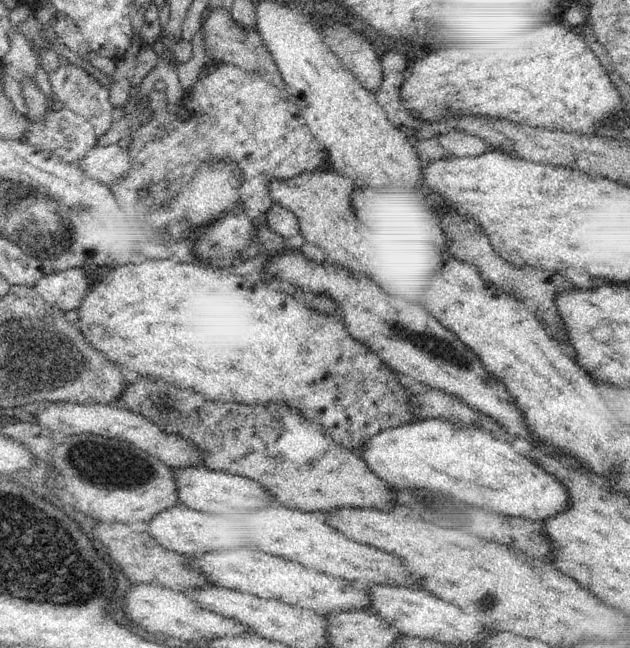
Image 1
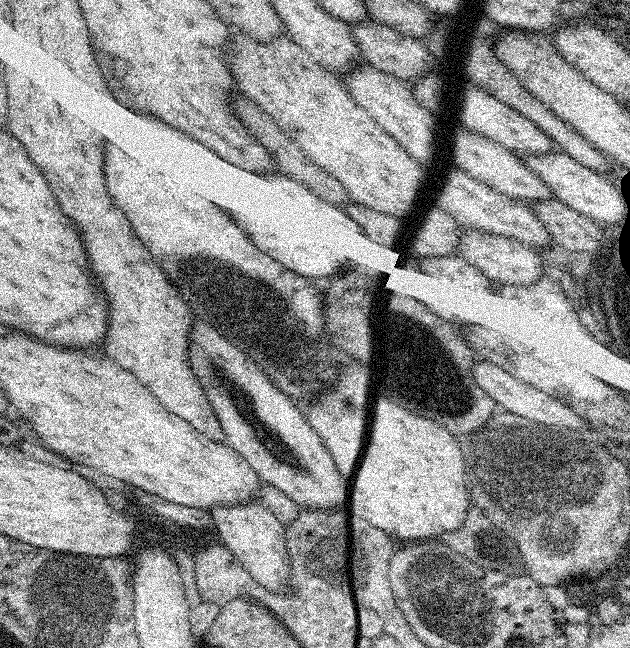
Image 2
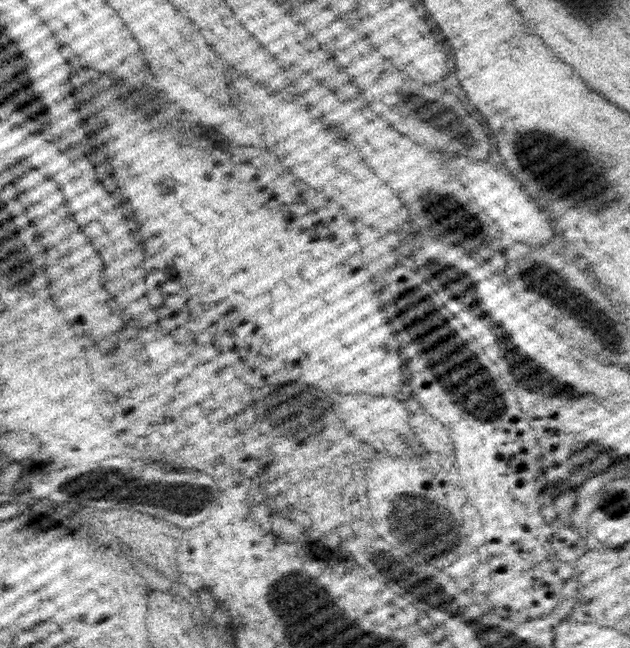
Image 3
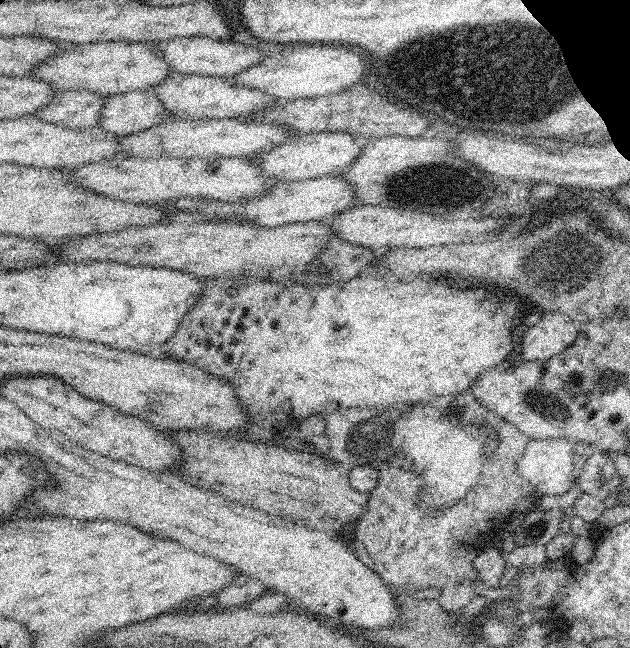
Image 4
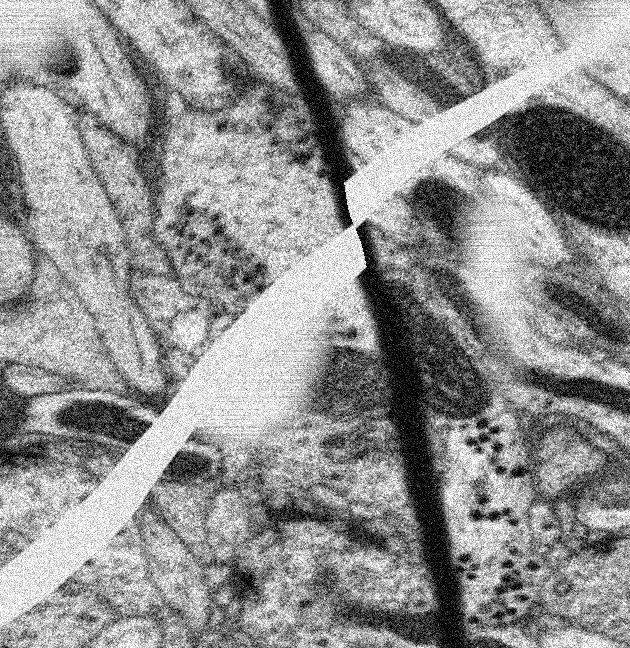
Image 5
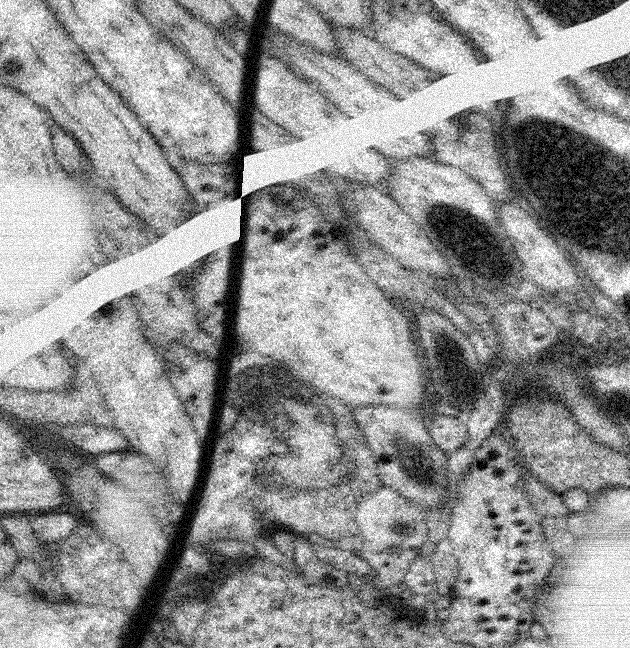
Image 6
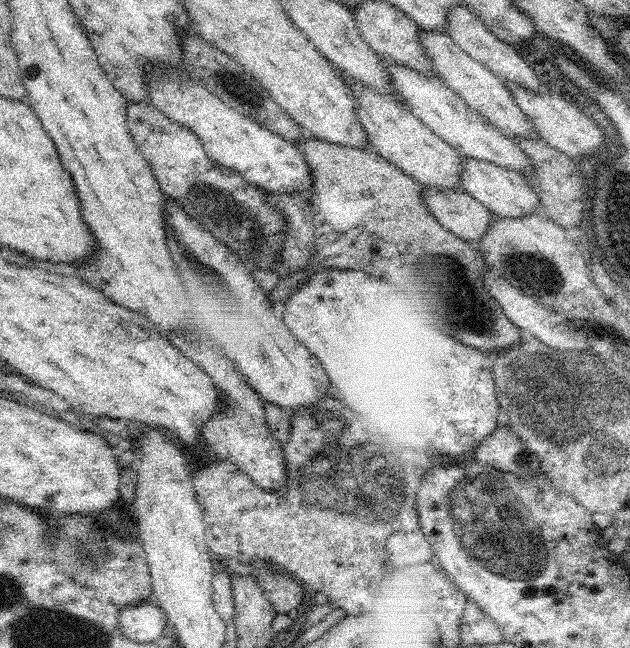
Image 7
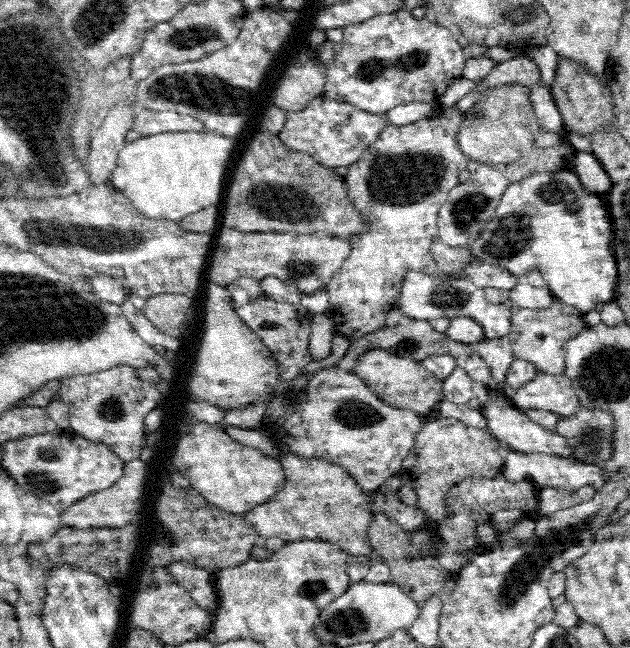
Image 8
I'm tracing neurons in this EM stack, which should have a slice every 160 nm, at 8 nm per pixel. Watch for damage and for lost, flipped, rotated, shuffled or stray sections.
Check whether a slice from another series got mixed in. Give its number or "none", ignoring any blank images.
8

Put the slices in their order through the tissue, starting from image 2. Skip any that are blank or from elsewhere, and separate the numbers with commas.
2, 7, 1, 4, 6, 5, 3

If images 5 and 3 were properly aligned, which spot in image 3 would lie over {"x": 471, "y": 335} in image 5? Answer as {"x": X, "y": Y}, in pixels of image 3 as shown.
{"x": 495, "y": 342}

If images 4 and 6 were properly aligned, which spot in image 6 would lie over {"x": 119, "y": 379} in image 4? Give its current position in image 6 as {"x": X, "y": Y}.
{"x": 146, "y": 169}

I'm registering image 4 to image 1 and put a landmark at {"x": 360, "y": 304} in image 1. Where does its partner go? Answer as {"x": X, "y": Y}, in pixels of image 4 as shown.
{"x": 274, "y": 416}

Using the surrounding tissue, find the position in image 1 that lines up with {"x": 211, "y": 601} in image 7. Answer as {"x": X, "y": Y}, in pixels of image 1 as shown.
{"x": 251, "y": 32}

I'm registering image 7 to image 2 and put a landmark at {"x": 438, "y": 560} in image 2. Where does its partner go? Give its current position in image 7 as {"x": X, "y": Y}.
{"x": 486, "y": 490}

